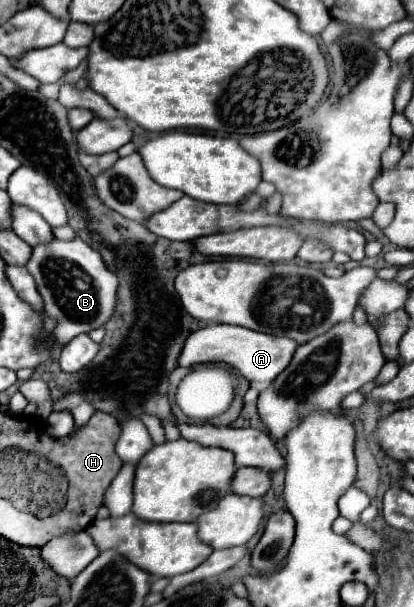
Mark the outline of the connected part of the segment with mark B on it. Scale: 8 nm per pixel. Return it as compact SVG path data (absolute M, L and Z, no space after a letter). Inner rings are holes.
M54 236L52 242L32 248L26 268L36 280L46 312L58 320L58 326L52 334L56 344L66 344L78 336L78 332L90 332L98 326L104 326L114 314L118 290L116 274L104 266L100 254L96 254L96 250L92 250L82 238L74 236L72 240L60 240Z

